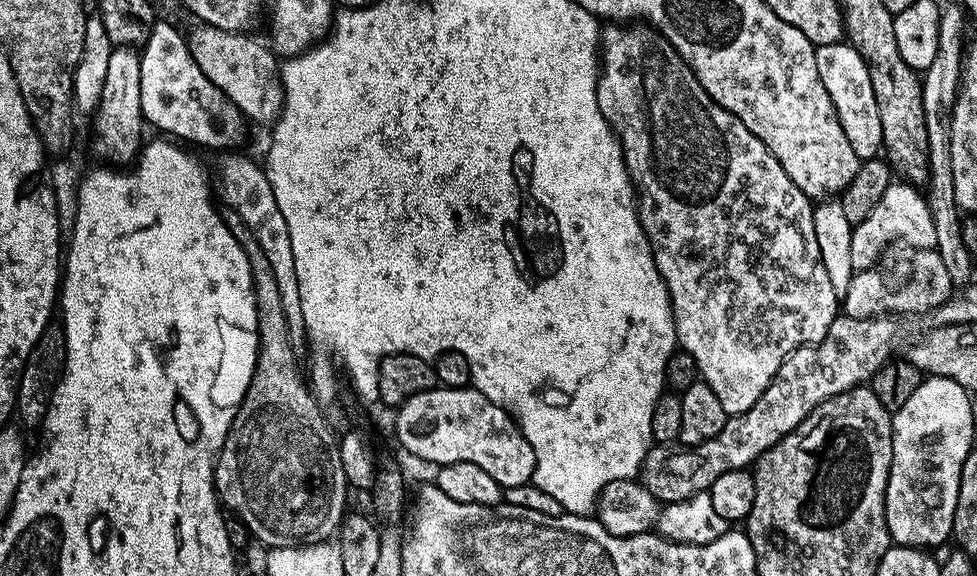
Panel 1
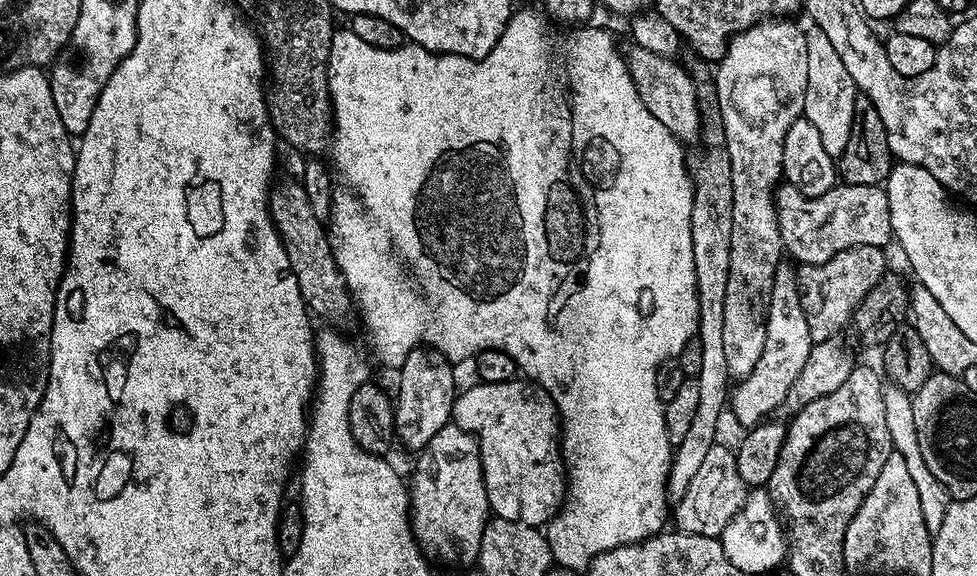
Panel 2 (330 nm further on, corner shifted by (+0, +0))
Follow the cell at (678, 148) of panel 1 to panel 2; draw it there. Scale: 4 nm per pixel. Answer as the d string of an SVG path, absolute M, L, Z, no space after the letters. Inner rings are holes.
M782 262L774 274L774 286L770 294L768 307L768 325L766 326L766 346L762 350L762 358L758 358L758 366L750 370L748 376L739 381L740 384L730 392L730 416L745 429L755 428L757 424L767 421L772 411L783 409L784 399L794 386L798 374L802 374L802 366L806 366L806 358L810 358L812 349L810 326L806 326L806 318L800 301L798 272L791 263Z

